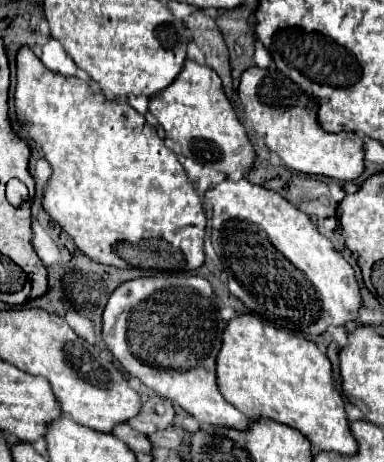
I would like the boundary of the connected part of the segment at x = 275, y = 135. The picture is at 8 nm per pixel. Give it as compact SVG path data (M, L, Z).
M252 67L242 75L238 97L246 105L246 115L252 119L254 131L266 139L270 151L274 151L286 167L322 175L336 181L354 181L364 171L364 147L358 133L328 133L316 119L318 105L286 75L276 69Z

